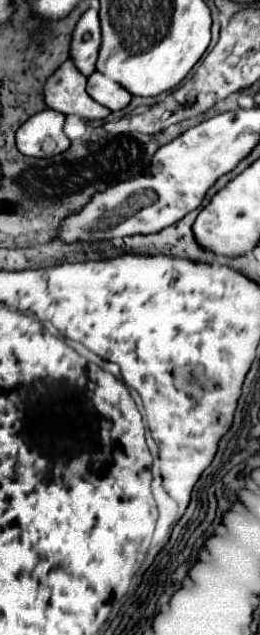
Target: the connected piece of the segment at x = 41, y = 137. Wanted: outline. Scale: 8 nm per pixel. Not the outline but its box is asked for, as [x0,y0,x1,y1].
[17,109,71,157]

